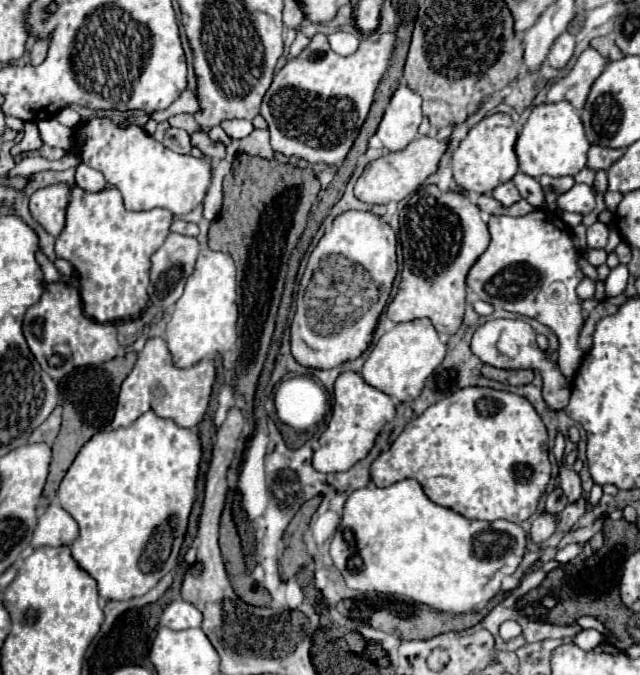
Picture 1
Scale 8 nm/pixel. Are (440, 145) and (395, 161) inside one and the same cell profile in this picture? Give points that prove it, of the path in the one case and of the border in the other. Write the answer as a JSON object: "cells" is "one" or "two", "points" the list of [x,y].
{"cells":"one","points":[[419,155]]}

